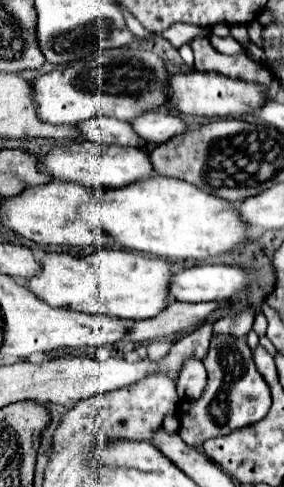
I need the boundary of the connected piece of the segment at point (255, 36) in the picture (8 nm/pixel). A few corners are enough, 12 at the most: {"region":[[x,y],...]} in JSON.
{"region":[[252,21],[248,25],[250,41],[258,43],[264,49],[262,31],[264,25],[258,21]]}

